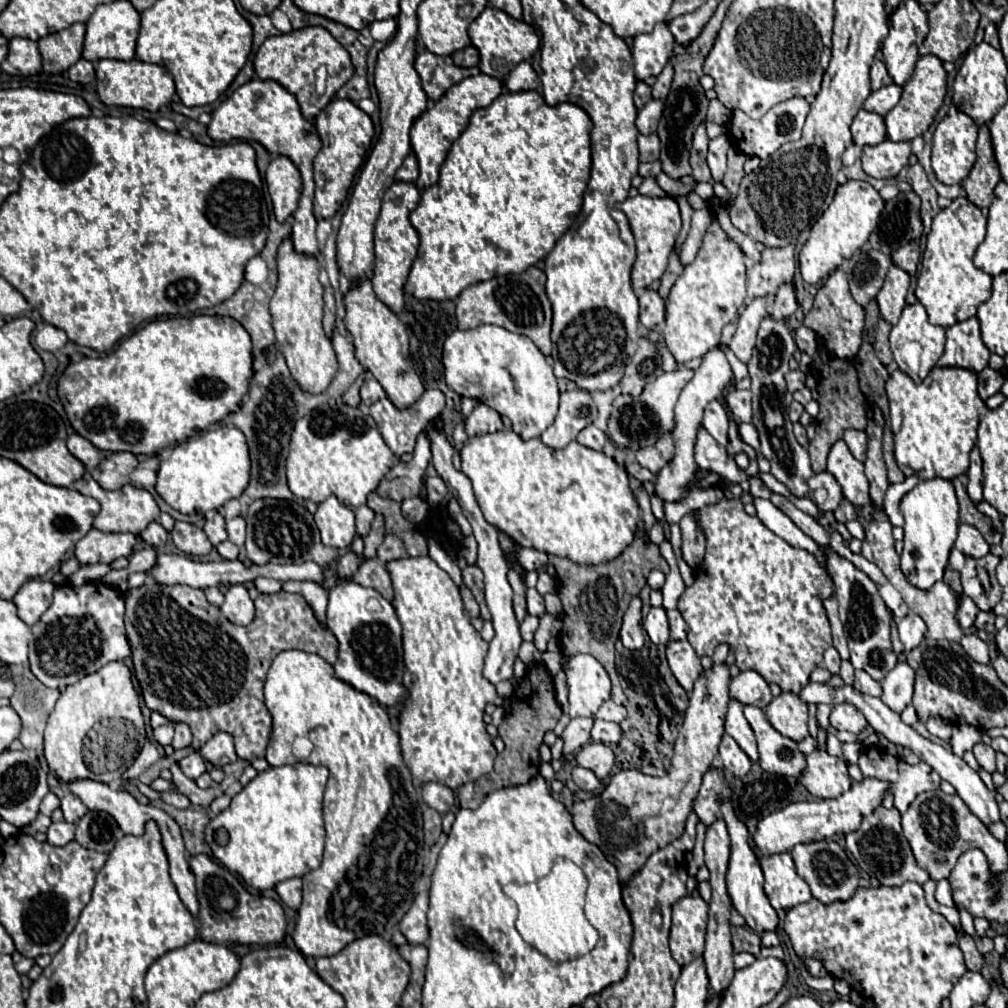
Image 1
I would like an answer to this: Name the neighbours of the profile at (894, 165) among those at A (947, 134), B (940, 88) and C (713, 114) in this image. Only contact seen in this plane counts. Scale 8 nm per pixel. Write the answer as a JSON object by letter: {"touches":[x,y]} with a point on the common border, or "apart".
{"A":"apart","B":{"touches":[897,141]},"C":"apart"}

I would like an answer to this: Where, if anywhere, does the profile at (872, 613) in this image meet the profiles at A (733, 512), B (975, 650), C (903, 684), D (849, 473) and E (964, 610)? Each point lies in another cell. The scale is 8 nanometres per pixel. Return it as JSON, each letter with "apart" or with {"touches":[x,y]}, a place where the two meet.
{"A":{"touches":[831,579]},"B":"apart","C":{"touches":[889,671]},"D":"apart","E":"apart"}

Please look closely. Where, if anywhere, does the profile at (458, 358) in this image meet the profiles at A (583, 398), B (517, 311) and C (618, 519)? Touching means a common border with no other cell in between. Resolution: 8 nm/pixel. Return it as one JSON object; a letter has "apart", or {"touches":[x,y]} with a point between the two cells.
{"A":{"touches":[554,416]},"B":{"touches":[508,331]},"C":{"touches":[521,437]}}

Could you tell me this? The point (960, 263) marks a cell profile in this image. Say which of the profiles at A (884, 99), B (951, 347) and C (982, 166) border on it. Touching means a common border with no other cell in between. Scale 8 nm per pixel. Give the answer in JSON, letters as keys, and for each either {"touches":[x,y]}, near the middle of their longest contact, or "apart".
{"A":"apart","B":{"touches":[960,321]},"C":{"touches":[975,204]}}

